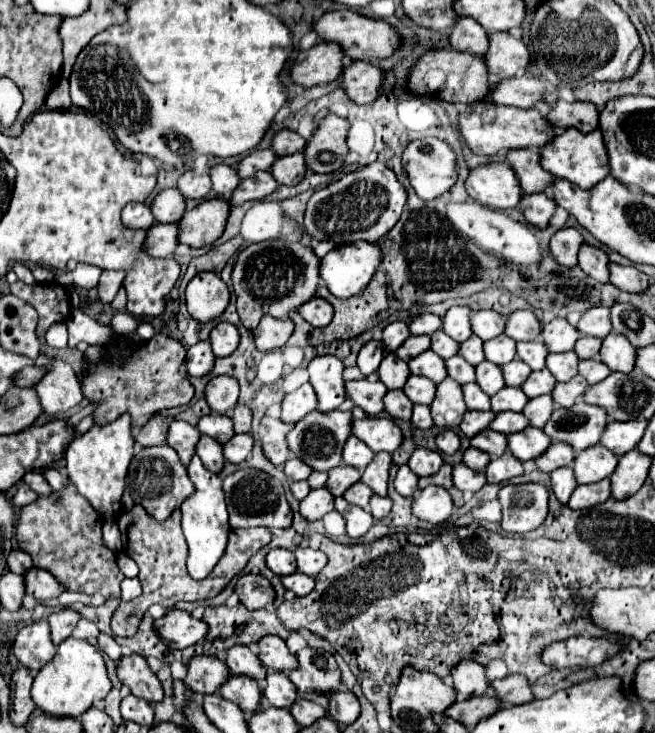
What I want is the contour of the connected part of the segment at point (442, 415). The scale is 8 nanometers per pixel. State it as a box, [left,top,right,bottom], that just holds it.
[429,377,467,429]

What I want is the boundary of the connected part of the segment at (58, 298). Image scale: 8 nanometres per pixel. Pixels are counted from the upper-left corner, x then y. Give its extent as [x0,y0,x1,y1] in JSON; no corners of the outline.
[11,283,71,339]

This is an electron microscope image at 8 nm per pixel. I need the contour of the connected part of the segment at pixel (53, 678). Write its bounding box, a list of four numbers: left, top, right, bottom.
[31,637,111,717]

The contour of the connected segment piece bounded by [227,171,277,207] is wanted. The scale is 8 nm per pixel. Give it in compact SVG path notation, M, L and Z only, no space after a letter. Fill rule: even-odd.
M259 171L253 177L247 177L239 183L239 187L231 193L231 197L227 199L231 207L241 205L245 201L255 201L255 199L263 199L267 195L271 195L275 191L277 183L271 177L269 171Z

